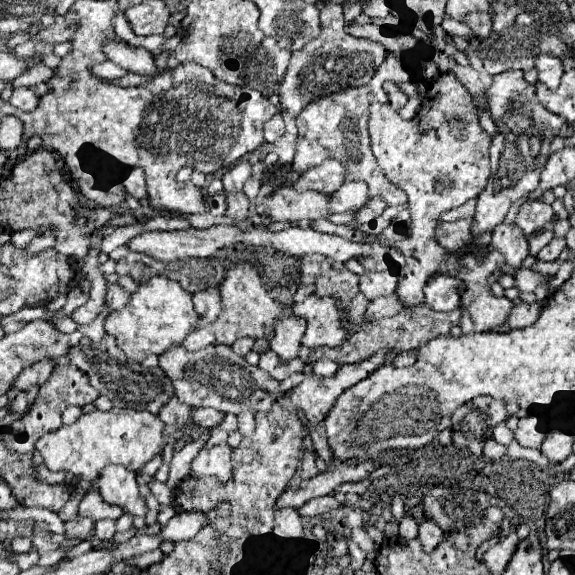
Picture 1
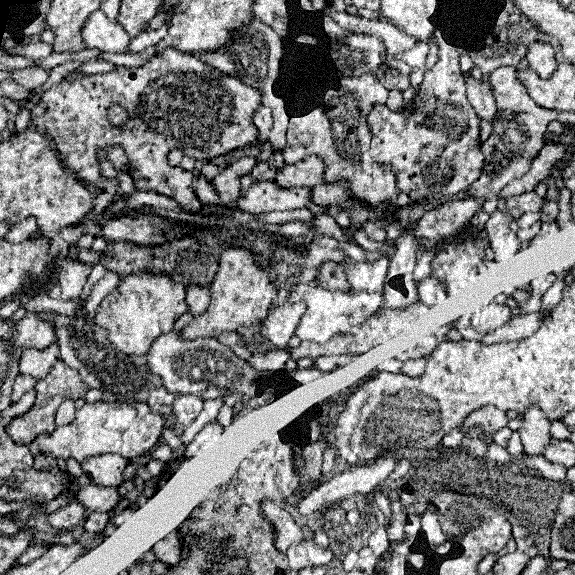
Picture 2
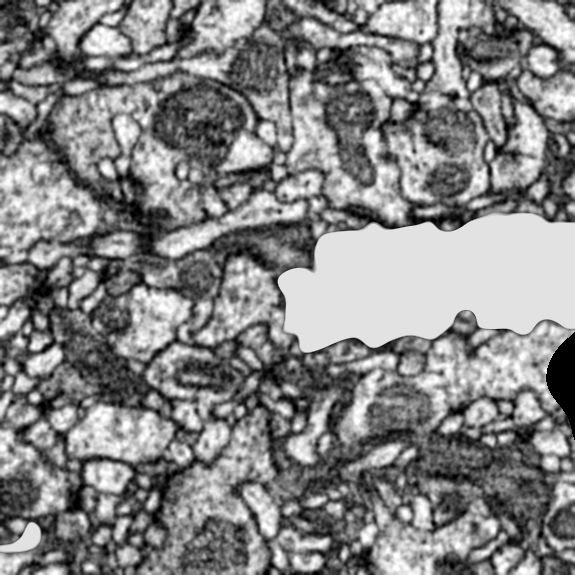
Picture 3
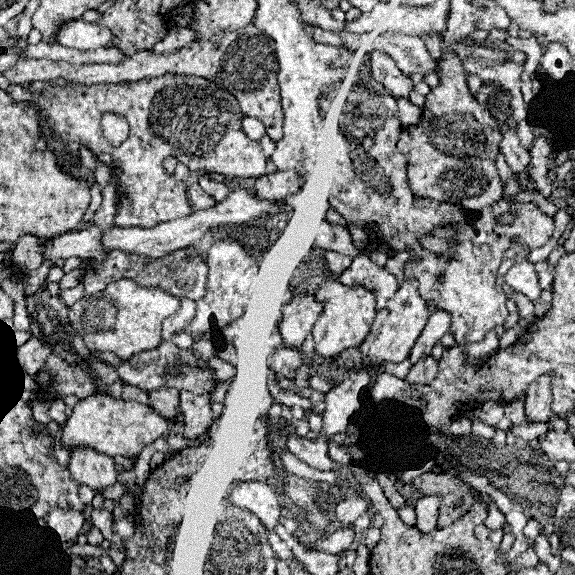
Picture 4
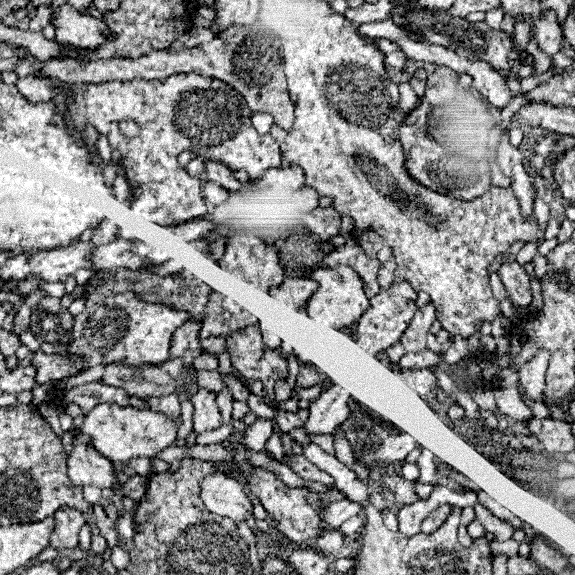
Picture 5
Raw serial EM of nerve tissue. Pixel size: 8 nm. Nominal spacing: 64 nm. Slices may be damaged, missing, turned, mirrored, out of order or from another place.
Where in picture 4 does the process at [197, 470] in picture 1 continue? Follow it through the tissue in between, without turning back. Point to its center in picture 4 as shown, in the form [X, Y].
[197, 412]

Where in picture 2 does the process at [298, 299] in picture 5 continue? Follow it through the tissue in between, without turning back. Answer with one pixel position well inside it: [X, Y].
[281, 326]

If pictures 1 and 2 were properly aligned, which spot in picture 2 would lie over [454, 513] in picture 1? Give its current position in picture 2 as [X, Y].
[461, 523]

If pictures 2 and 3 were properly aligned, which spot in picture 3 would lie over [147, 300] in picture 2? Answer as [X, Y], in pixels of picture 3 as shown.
[153, 310]

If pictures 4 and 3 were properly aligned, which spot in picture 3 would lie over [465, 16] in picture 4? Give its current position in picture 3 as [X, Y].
[454, 12]

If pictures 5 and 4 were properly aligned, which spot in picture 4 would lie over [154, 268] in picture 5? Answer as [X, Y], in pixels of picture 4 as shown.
[146, 257]

